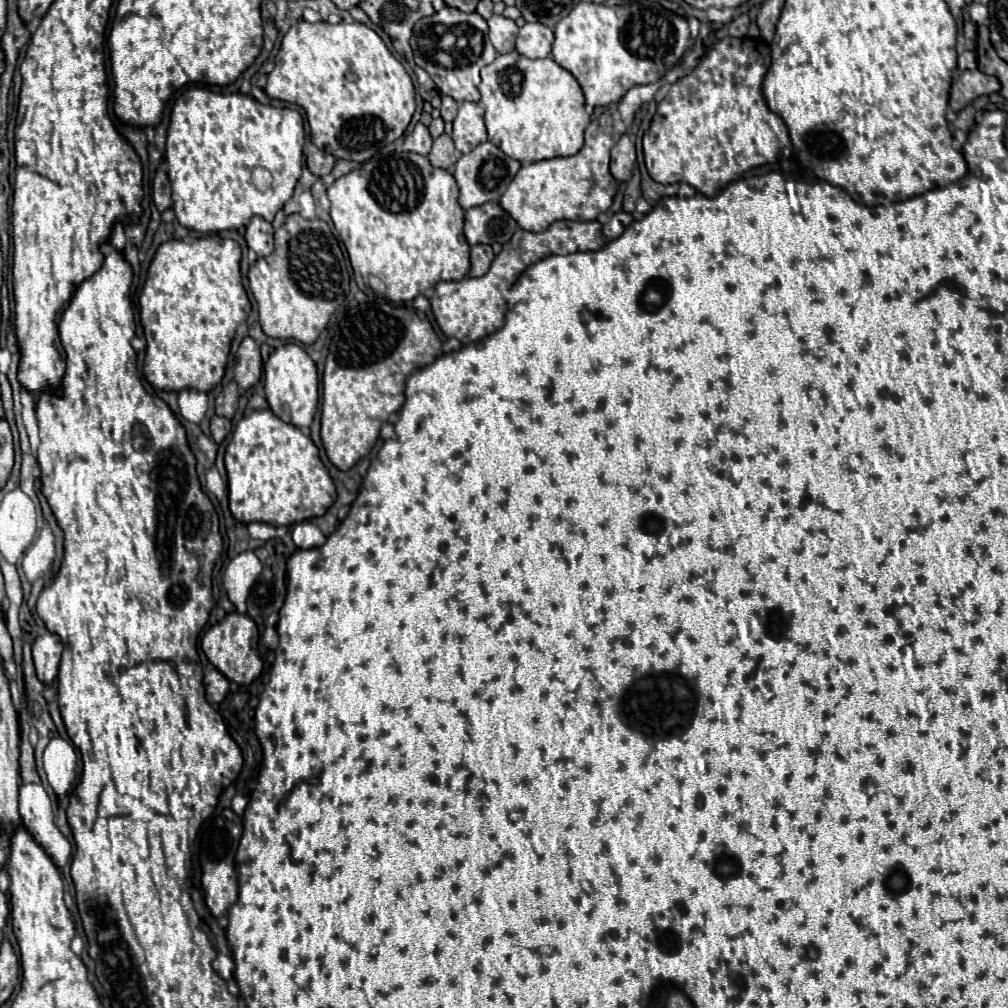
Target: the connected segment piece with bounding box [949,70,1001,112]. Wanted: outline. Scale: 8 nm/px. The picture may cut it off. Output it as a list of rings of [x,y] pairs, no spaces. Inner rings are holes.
[[[965,70],[961,76],[953,82],[951,86],[951,96],[949,96],[949,106],[959,112],[963,110],[971,100],[983,96],[983,94],[993,94],[999,92],[1001,84],[995,76],[987,76],[981,70]]]

